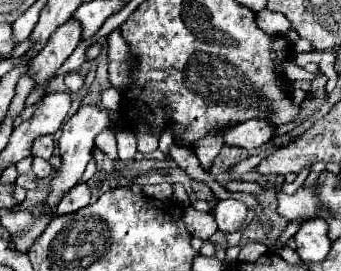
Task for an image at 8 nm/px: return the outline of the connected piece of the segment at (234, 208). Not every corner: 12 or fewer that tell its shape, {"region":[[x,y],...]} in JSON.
{"region":[[222,199],[214,217],[218,229],[234,233],[246,219],[246,205]]}

